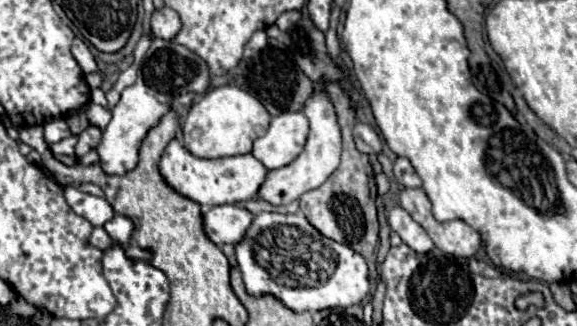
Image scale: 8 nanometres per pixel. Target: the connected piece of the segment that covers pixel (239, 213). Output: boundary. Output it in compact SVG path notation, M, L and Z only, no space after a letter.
M225 204L225 206L213 206L203 214L203 224L207 236L219 246L221 244L233 244L243 240L243 234L247 234L247 226L251 226L253 214L237 204Z

